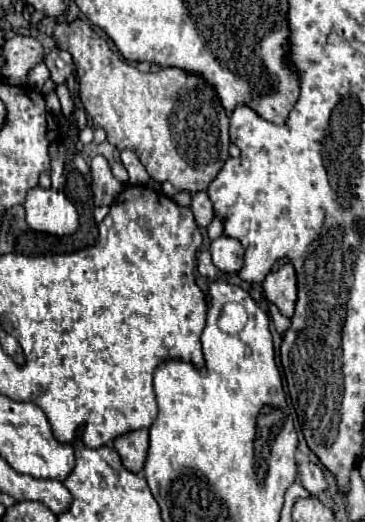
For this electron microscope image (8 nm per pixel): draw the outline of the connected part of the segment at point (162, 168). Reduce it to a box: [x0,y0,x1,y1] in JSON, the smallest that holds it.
[53,18,229,194]

